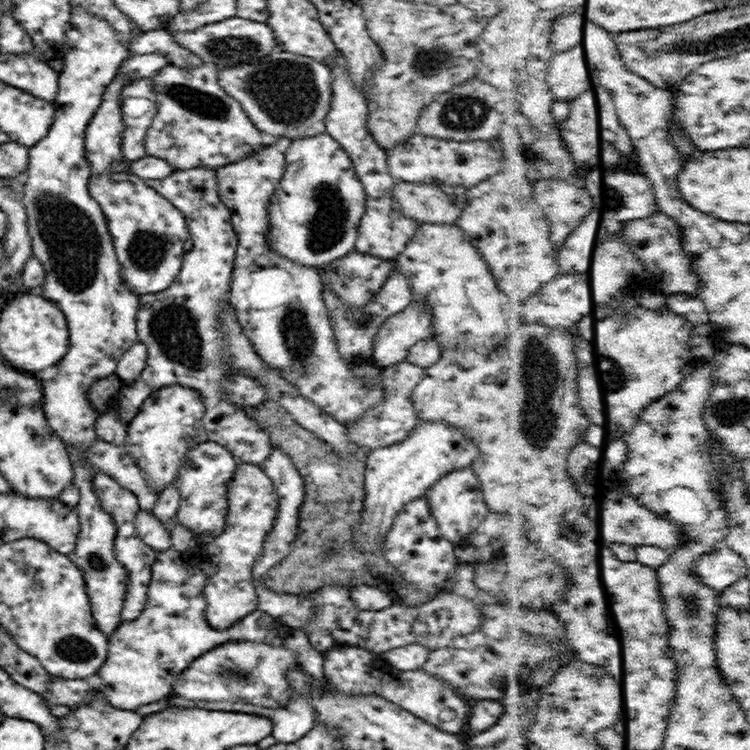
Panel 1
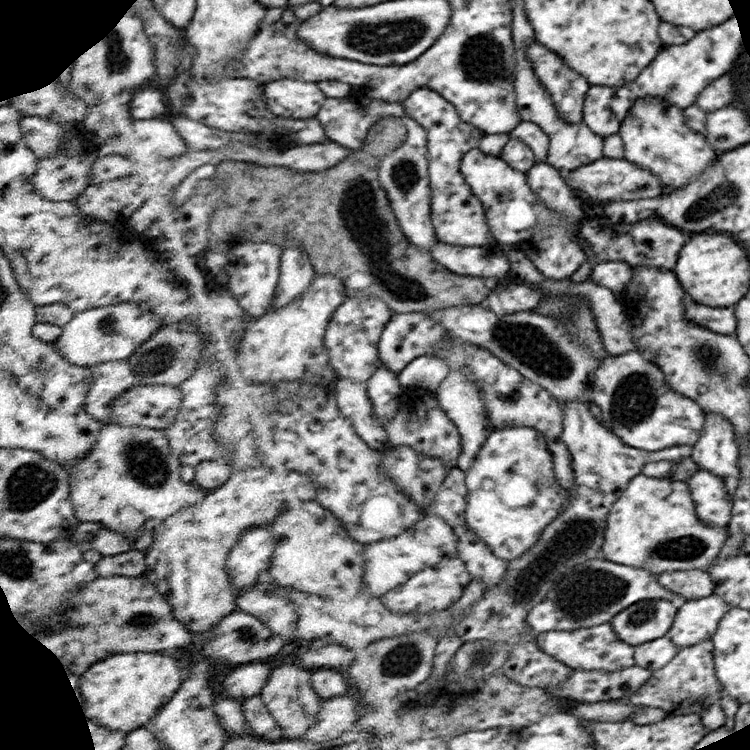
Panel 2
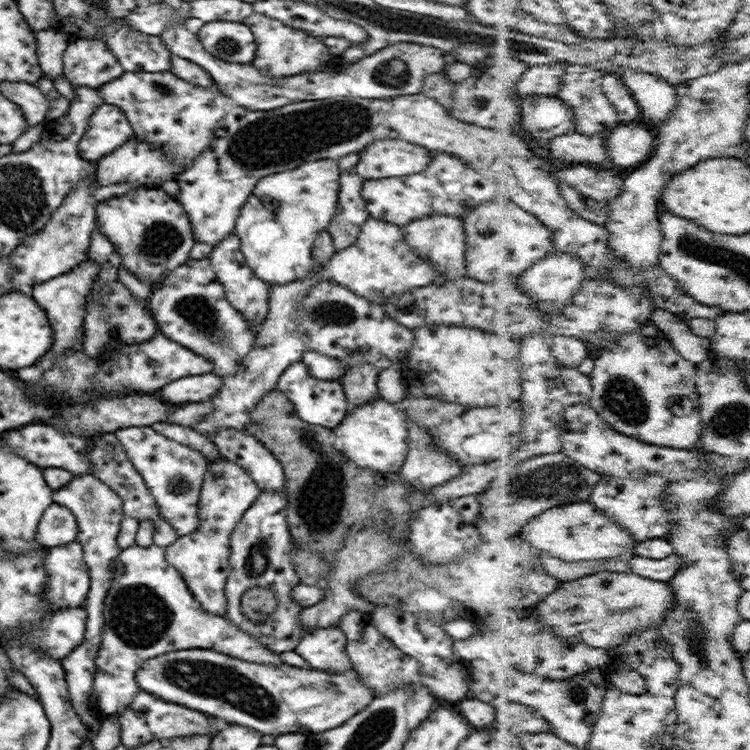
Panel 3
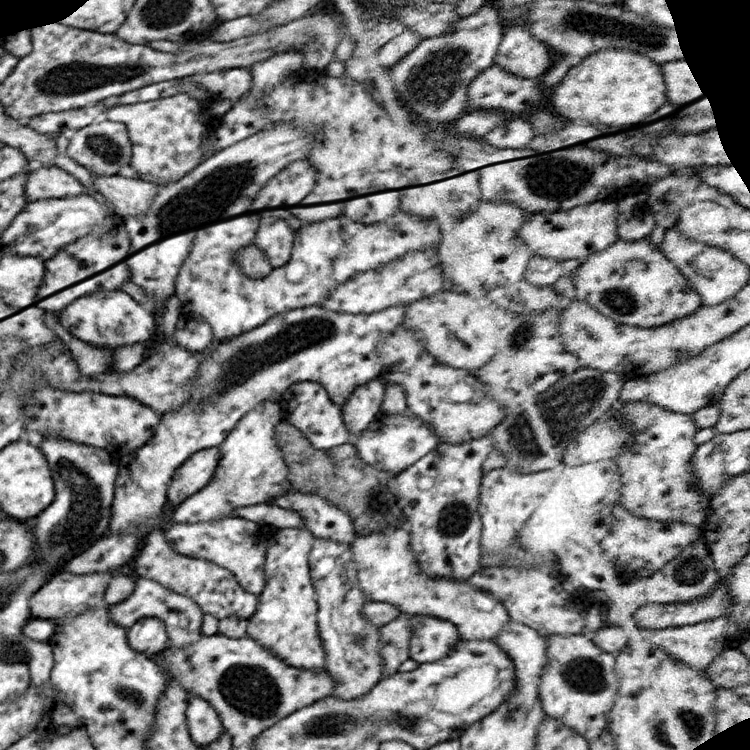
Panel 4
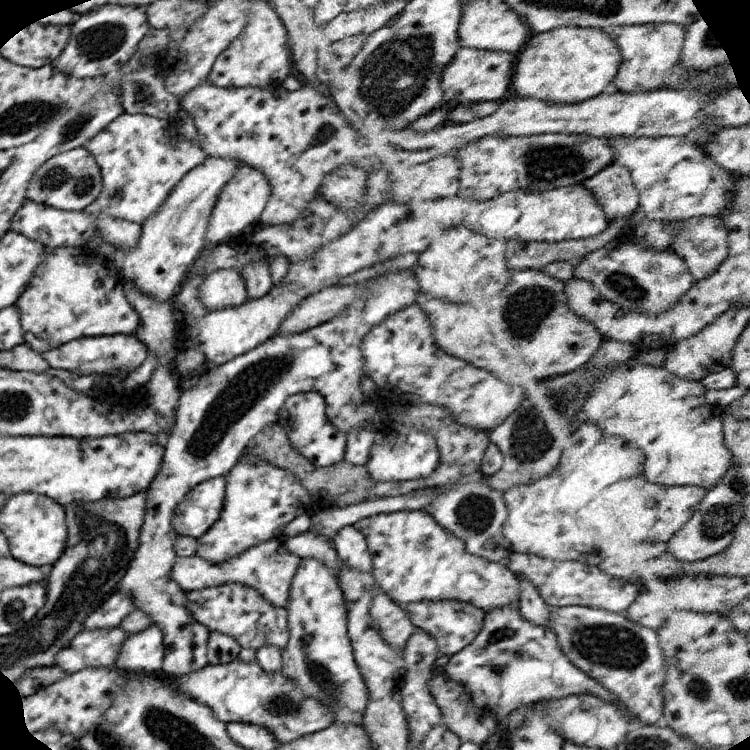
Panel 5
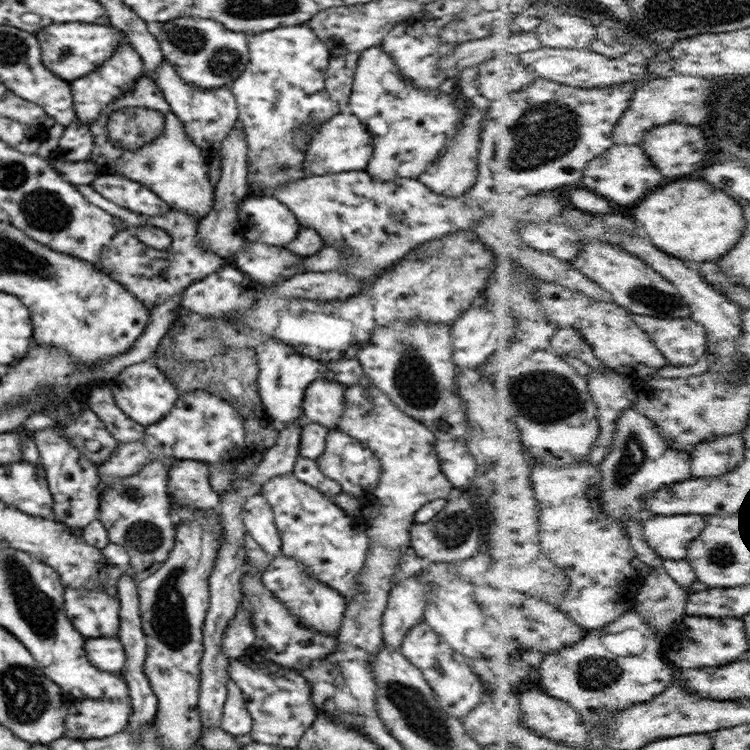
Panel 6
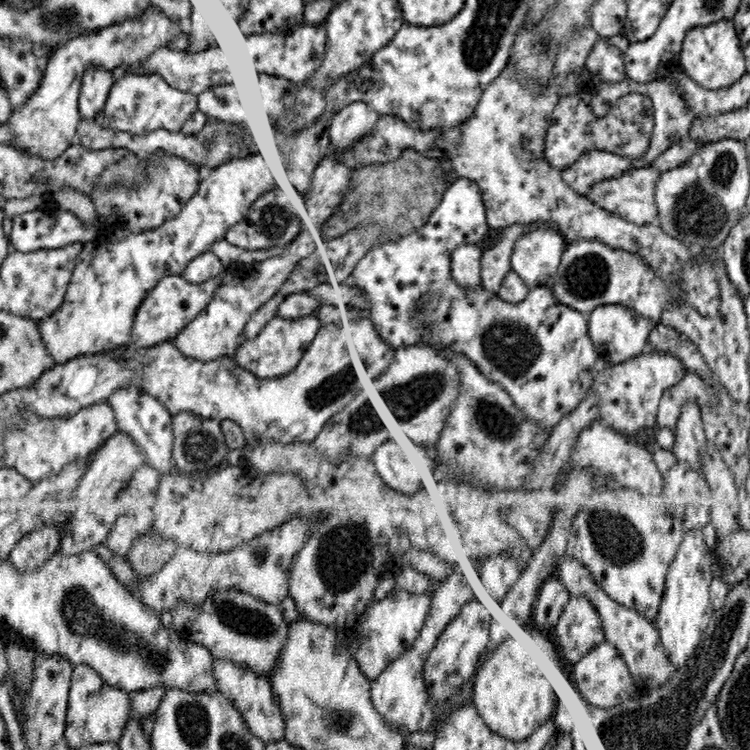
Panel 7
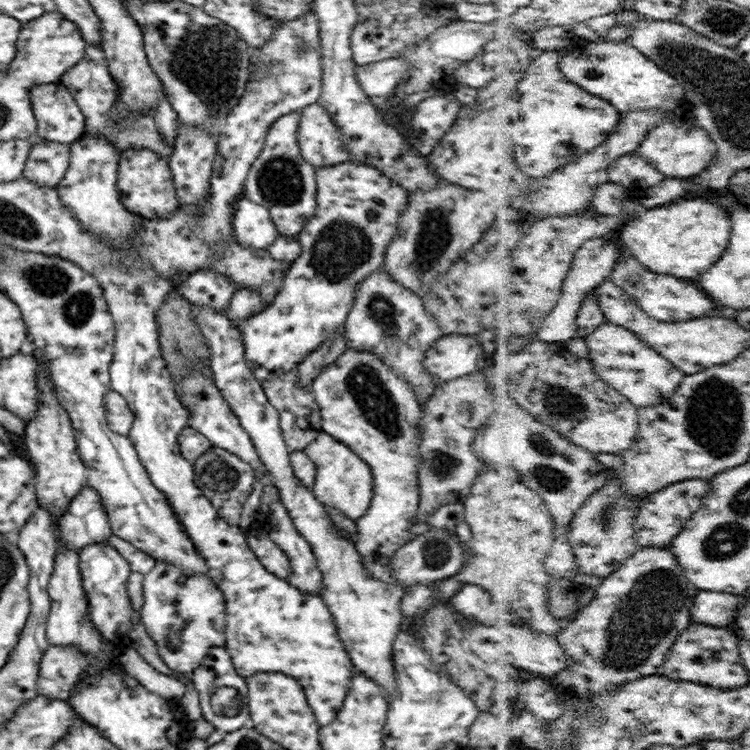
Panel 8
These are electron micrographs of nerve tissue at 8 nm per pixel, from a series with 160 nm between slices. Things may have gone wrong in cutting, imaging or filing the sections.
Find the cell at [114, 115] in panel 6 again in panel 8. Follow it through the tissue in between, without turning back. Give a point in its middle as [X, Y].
[145, 184]

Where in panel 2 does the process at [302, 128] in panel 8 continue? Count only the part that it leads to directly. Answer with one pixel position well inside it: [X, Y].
[435, 588]

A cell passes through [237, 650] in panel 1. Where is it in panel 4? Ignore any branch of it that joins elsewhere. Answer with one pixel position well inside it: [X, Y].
[425, 707]

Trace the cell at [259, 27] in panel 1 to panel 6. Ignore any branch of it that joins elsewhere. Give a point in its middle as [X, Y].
[205, 54]

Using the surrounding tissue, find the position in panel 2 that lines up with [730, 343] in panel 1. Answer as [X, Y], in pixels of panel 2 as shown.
[58, 552]

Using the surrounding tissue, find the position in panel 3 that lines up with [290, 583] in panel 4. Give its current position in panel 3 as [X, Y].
[211, 533]

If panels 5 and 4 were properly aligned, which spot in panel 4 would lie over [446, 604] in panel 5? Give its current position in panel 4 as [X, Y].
[416, 609]

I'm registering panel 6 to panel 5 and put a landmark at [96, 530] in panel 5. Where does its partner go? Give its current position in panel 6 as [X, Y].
[56, 361]

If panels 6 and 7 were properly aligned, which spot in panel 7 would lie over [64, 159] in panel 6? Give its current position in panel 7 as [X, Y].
[599, 62]

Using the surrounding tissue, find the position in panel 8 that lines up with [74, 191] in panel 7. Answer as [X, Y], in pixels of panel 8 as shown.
[189, 670]

